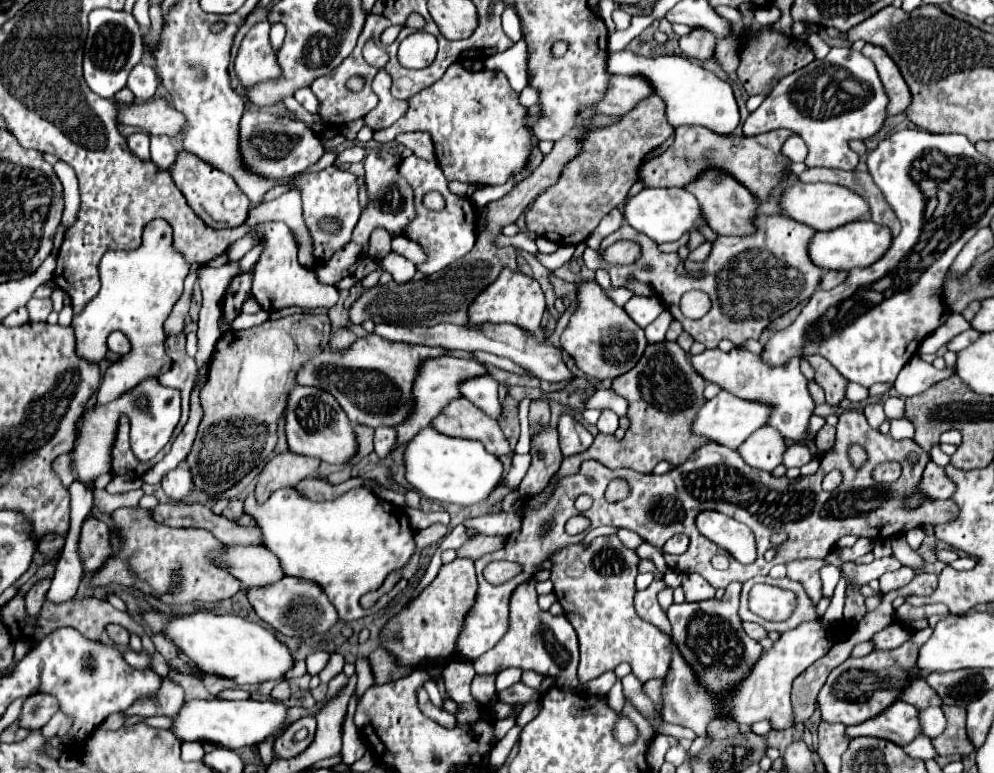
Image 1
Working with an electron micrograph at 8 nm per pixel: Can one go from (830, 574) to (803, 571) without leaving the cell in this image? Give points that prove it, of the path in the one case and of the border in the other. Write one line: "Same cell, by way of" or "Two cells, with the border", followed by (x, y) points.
Two cells, with the border (823, 597), (823, 582), (821, 580), (819, 570), (826, 563)

